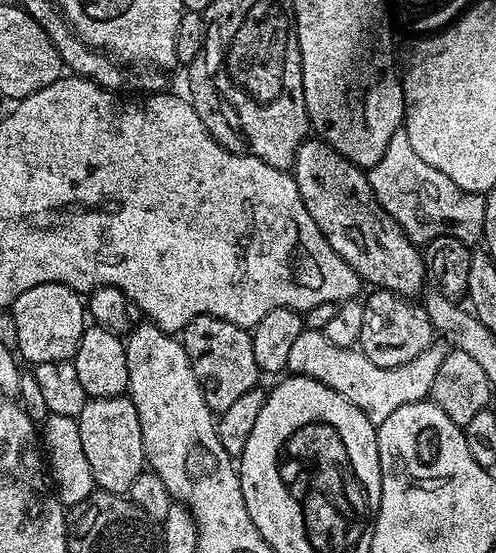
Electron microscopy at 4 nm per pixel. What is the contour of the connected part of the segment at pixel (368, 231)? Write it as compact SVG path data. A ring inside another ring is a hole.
M309 138L298 146L290 172L296 177L298 194L302 194L302 202L306 210L310 210L310 218L314 218L314 226L322 230L330 246L358 273L365 285L372 284L368 286L405 298L419 297L425 291L426 265L421 249L376 201L365 169L350 163L324 140Z

